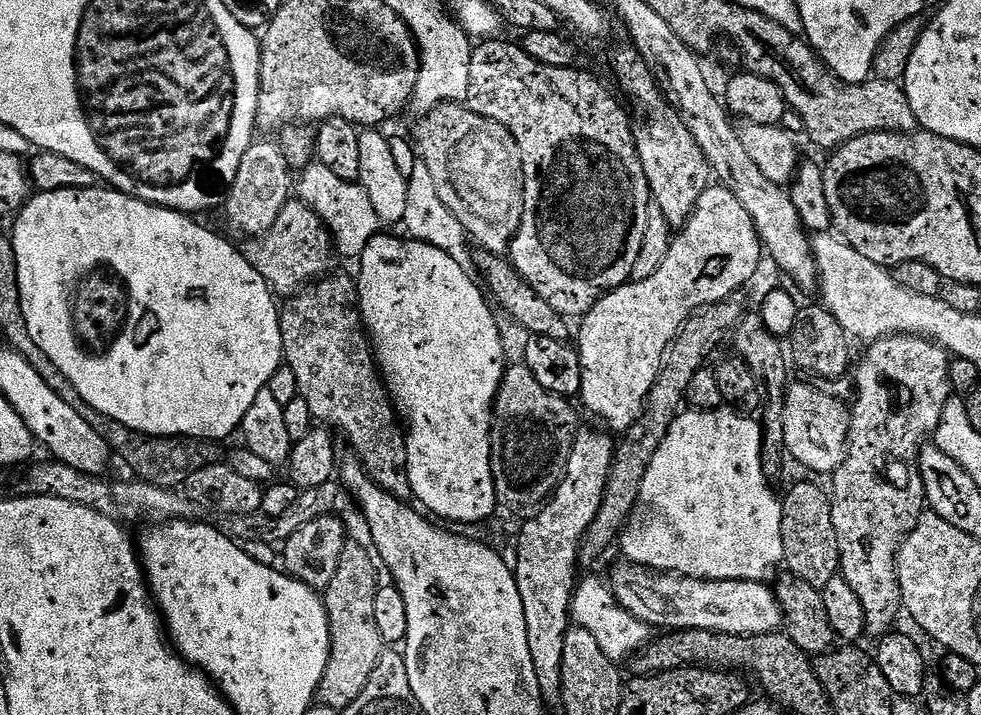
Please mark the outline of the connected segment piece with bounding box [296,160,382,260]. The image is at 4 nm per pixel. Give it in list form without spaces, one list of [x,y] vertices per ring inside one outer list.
[[[317,160],[306,164],[299,176],[297,199],[304,204],[310,204],[322,218],[325,227],[333,235],[337,253],[352,260],[357,259],[382,226],[382,221],[374,210],[374,206],[371,205],[370,196],[366,193],[364,186],[355,181],[340,178],[328,166]]]

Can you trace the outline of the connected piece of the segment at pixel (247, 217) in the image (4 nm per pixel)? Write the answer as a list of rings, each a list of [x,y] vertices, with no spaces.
[[[254,142],[249,145],[224,198],[224,211],[226,210],[231,224],[246,234],[254,234],[253,236],[261,236],[272,228],[290,196],[290,165],[283,149],[272,144]]]

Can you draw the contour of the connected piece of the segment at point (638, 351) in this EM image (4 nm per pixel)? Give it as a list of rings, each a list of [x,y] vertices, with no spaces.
[[[709,186],[698,198],[696,207],[693,209],[691,216],[685,221],[683,227],[679,229],[680,237],[673,239],[668,245],[668,252],[660,259],[660,264],[652,270],[649,276],[644,280],[629,279],[628,284],[624,284],[621,288],[616,288],[613,292],[608,292],[604,297],[597,299],[592,308],[587,309],[583,313],[584,321],[580,324],[580,344],[578,343],[578,351],[580,353],[580,390],[578,400],[581,400],[594,415],[600,420],[605,420],[612,428],[620,428],[619,430],[627,430],[634,426],[634,422],[643,412],[644,399],[650,393],[650,388],[654,385],[654,376],[658,371],[658,364],[662,359],[662,352],[666,348],[666,344],[675,338],[675,334],[687,322],[688,317],[699,307],[706,306],[710,303],[718,303],[721,300],[727,300],[733,295],[735,288],[740,288],[752,275],[756,272],[756,267],[760,264],[760,256],[762,257],[762,245],[760,236],[756,232],[754,222],[750,218],[750,214],[740,204],[736,202],[736,196],[731,190],[723,186]]]

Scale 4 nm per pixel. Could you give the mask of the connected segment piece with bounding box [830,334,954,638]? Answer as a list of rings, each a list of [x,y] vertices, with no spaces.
[[[889,334],[881,336],[878,340],[873,340],[867,345],[868,348],[864,352],[864,357],[860,360],[860,369],[856,372],[856,405],[853,403],[850,408],[850,423],[848,426],[848,447],[844,454],[844,459],[837,465],[835,472],[831,473],[830,480],[830,495],[832,502],[833,522],[835,529],[835,537],[837,537],[838,554],[839,554],[839,575],[850,590],[858,595],[858,600],[863,606],[864,631],[868,636],[876,636],[875,638],[887,635],[893,628],[892,622],[896,616],[896,611],[899,613],[902,608],[900,598],[900,583],[898,582],[896,572],[896,554],[898,551],[898,541],[907,536],[910,531],[910,520],[908,524],[908,515],[912,511],[916,514],[923,513],[926,508],[923,480],[920,477],[920,472],[917,468],[917,456],[920,453],[920,447],[923,437],[927,434],[935,433],[938,422],[942,416],[942,410],[946,406],[948,400],[953,399],[954,389],[950,378],[948,377],[948,366],[950,363],[950,353],[945,350],[941,344],[934,340],[929,340],[927,336],[909,336],[907,334]]]

